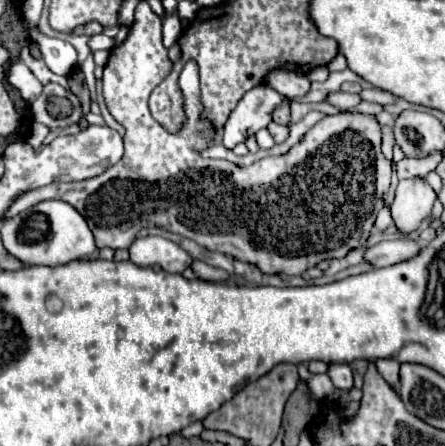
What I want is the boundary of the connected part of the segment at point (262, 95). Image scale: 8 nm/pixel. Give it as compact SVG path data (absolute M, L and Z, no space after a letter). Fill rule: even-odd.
M266 84L246 92L236 106L238 110L230 114L224 126L222 144L232 150L236 144L246 142L248 136L254 136L258 130L266 128L272 122L272 112L282 102L284 96Z

